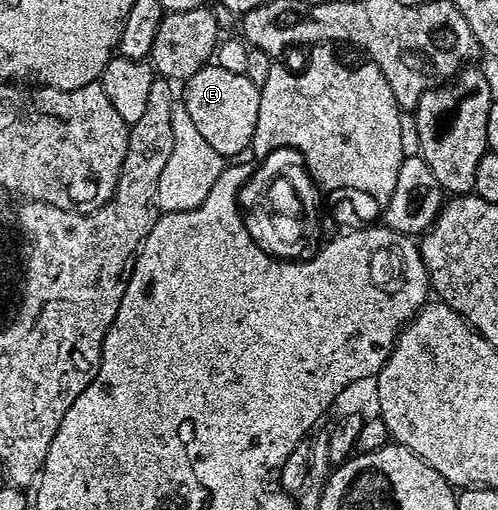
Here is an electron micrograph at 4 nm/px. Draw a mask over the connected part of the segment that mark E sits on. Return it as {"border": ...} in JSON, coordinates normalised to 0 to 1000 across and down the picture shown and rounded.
{"border":[[[418,125],[373,155],[369,169],[376,171],[369,173],[367,184],[363,176],[363,206],[380,220],[380,235],[388,235],[396,259],[404,259],[404,269],[428,288],[428,298],[436,298],[452,314],[478,312],[486,294],[496,298],[504,290],[508,259],[516,251],[516,212],[524,212],[522,163],[510,161],[504,151],[502,143],[478,145],[434,125]]]}

